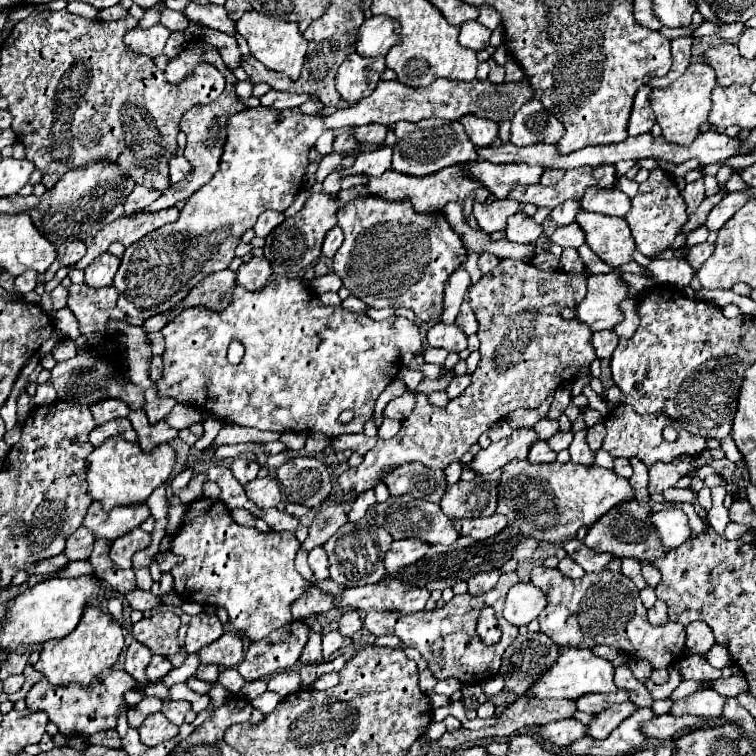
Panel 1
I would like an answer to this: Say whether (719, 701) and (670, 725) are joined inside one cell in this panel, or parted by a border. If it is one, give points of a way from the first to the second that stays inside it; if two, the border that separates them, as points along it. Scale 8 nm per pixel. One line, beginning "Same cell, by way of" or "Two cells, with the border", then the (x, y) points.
Two cells, with the border (670, 713), (674, 714), (675, 716), (695, 715), (707, 717), (709, 719)

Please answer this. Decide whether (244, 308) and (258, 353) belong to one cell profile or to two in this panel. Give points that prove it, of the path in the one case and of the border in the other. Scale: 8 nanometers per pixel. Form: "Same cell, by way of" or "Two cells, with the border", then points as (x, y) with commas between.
Same cell, by way of (247, 331)

